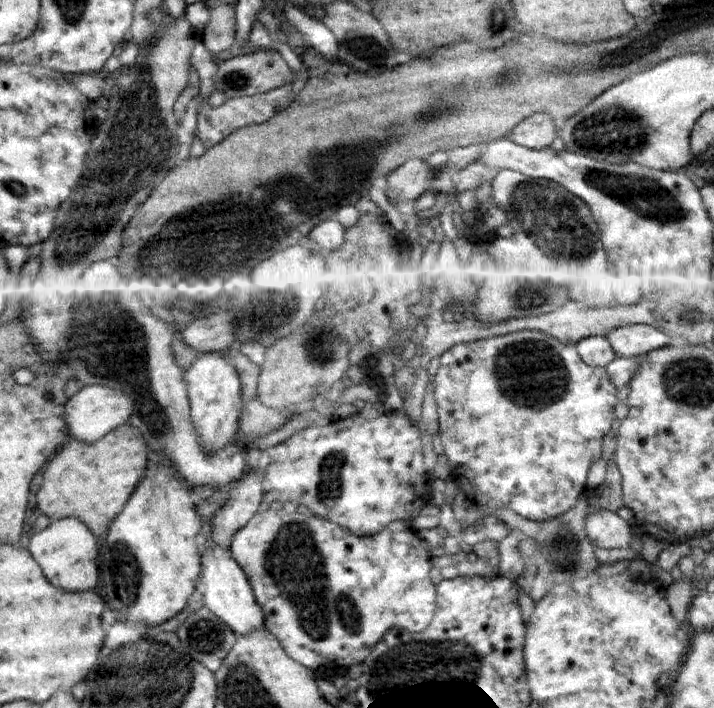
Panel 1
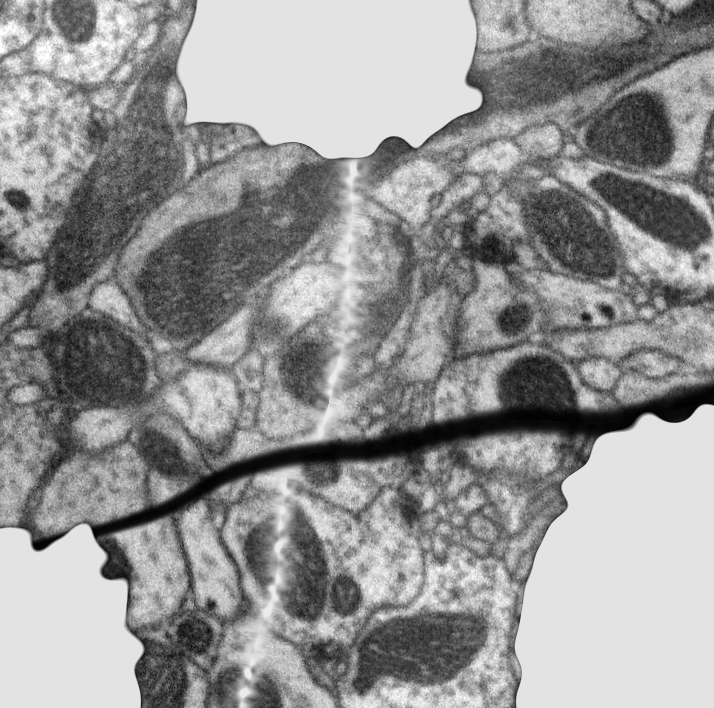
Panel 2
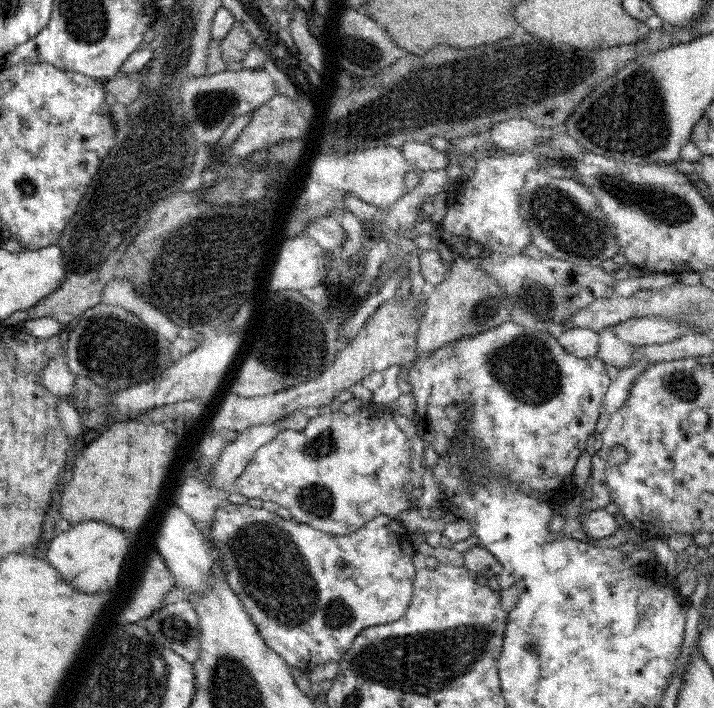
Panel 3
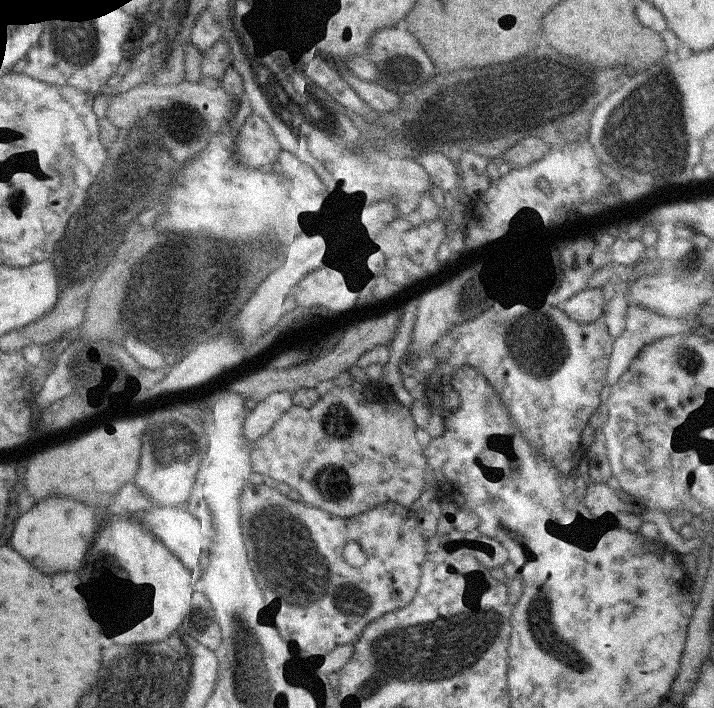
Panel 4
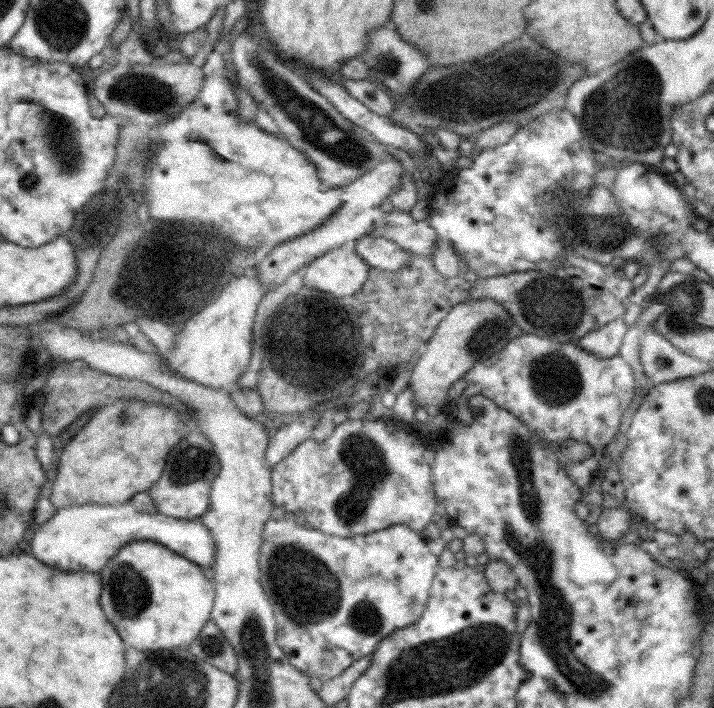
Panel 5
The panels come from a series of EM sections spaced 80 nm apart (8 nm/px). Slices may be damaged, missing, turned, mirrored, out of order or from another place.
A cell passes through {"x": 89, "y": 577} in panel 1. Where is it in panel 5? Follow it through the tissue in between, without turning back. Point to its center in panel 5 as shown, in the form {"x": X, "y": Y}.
{"x": 85, "y": 537}

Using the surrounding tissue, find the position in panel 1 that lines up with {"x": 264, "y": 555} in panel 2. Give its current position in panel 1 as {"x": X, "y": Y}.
{"x": 271, "y": 561}

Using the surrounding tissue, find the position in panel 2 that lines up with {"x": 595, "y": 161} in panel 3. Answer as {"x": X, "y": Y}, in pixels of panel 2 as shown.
{"x": 609, "y": 171}

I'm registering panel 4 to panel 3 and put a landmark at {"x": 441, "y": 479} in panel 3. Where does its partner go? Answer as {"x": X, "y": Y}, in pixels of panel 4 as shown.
{"x": 452, "y": 464}

